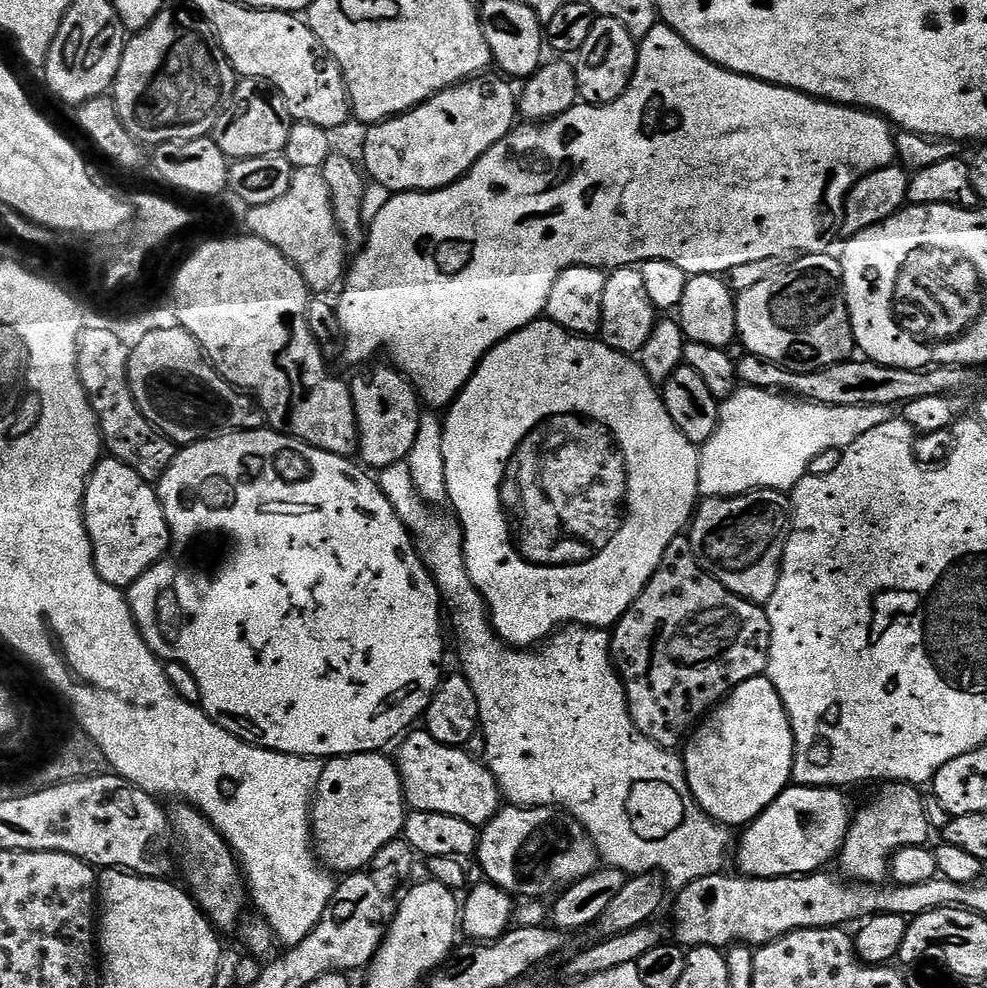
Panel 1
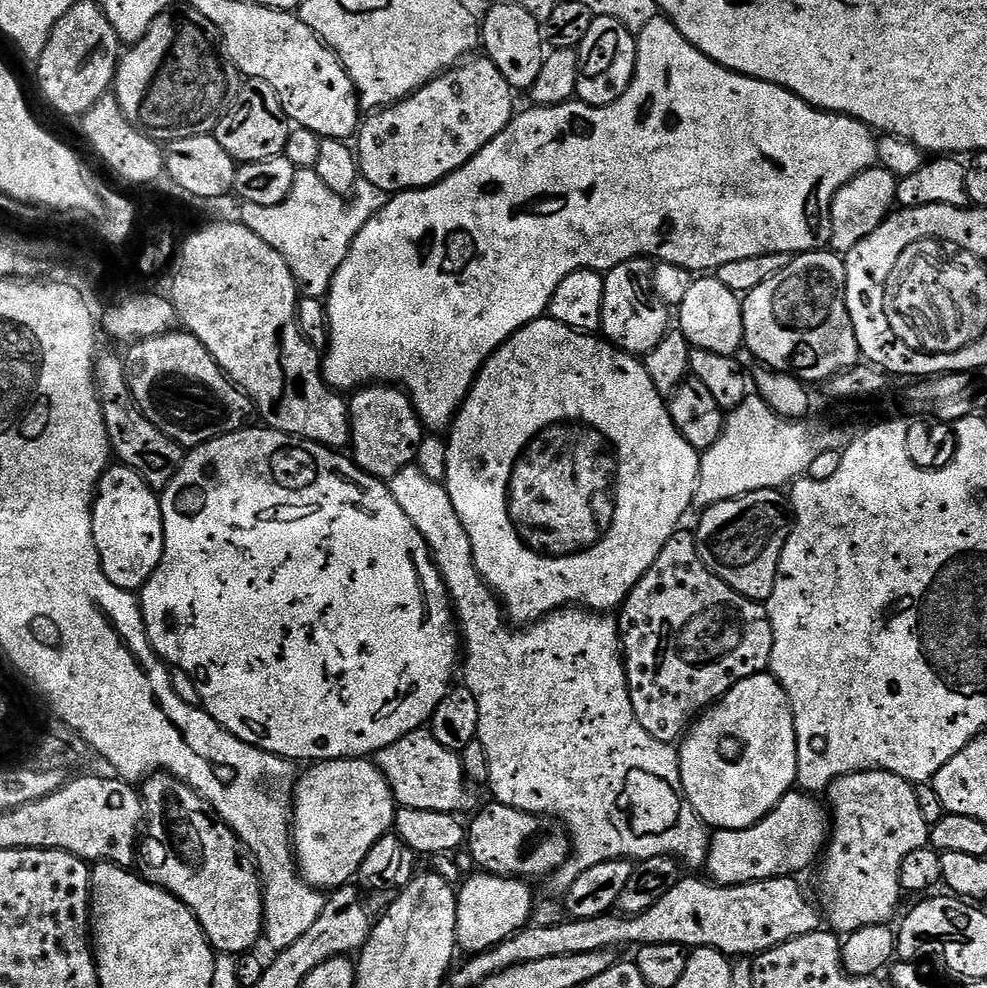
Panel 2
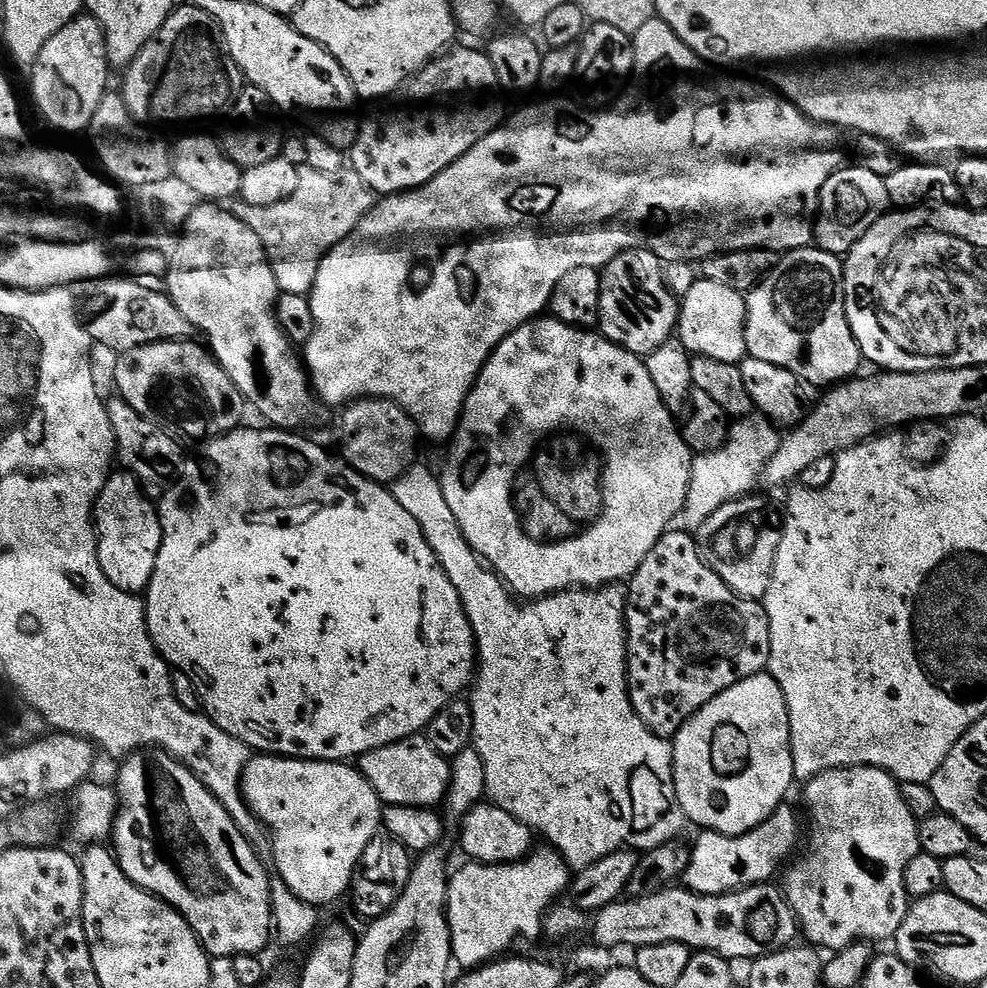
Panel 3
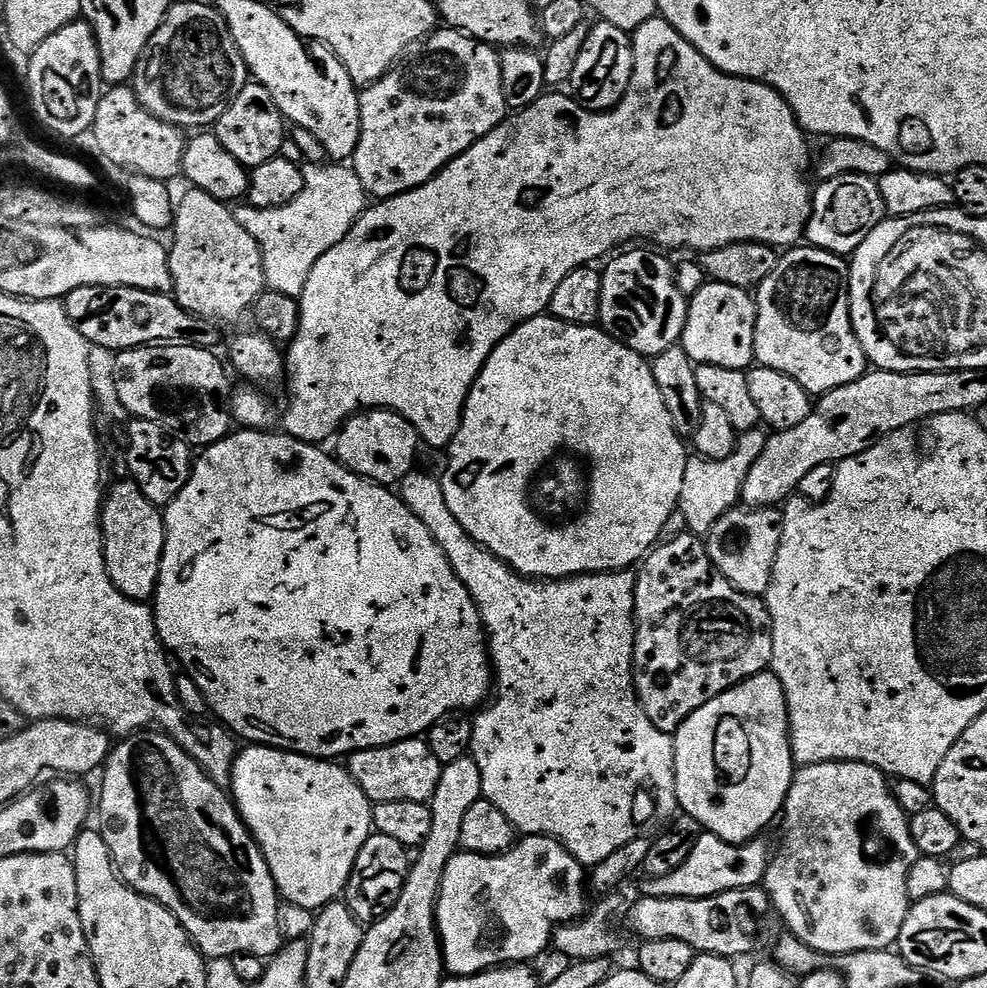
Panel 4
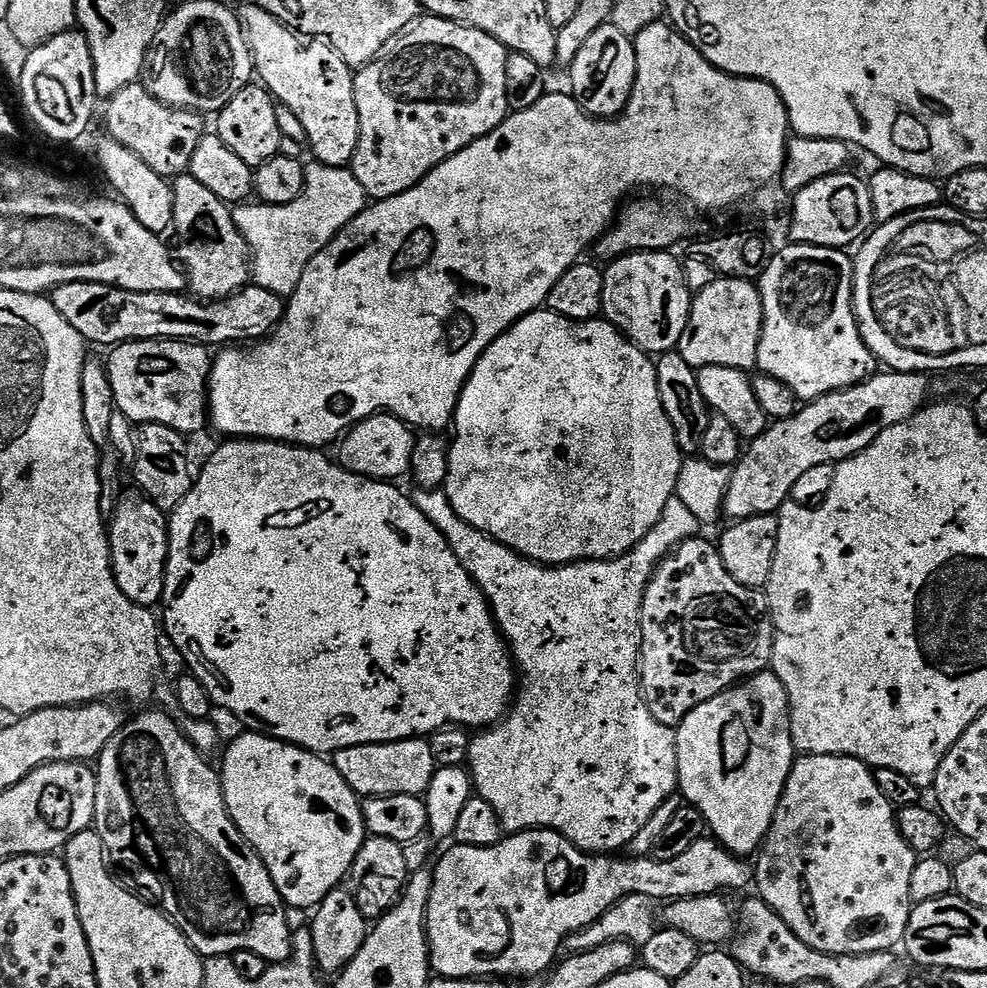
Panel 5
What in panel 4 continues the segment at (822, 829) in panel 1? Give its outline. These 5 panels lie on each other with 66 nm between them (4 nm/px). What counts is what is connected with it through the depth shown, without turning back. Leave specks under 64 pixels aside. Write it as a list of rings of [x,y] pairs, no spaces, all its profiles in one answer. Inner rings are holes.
[[[704,832],[698,838],[698,842],[694,842],[690,858],[686,858],[686,862],[682,862],[678,870],[670,870],[670,874],[654,876],[643,881],[643,895],[658,898],[710,898],[730,890],[763,885],[770,859],[770,848],[768,852],[762,841],[763,839],[757,838],[744,844],[731,844],[712,832]]]

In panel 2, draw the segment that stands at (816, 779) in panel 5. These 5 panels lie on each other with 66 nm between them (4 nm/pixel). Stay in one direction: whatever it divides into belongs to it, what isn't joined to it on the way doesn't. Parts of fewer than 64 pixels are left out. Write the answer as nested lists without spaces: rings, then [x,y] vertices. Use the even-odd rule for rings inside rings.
[[[870,770],[840,776],[833,784],[828,785],[827,796],[826,804],[830,809],[830,839],[822,856],[824,873],[820,876],[821,882],[824,883],[822,908],[826,913],[827,927],[837,934],[847,934],[862,930],[866,926],[888,924],[892,919],[895,921],[896,907],[902,899],[902,862],[906,862],[906,854],[914,854],[914,850],[929,847],[930,825],[926,818],[922,818],[915,787],[907,780],[898,778],[898,774]]]

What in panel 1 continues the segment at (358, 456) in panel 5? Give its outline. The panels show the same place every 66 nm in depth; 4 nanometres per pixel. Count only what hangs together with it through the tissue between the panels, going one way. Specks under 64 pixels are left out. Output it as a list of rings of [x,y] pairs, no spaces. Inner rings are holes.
[[[376,366],[357,371],[360,373],[350,380],[350,387],[356,411],[356,433],[360,439],[359,459],[369,469],[379,470],[405,463],[410,450],[414,450],[414,438],[418,438],[418,426],[422,415],[422,401],[404,373],[397,372],[391,366],[372,367]]]

